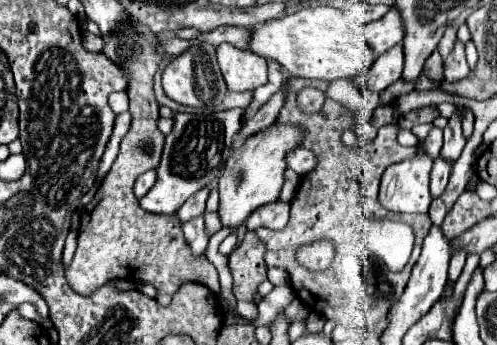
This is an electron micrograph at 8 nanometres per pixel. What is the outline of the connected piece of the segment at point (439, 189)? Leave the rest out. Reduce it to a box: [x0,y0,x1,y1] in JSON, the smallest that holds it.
[430,160,452,200]

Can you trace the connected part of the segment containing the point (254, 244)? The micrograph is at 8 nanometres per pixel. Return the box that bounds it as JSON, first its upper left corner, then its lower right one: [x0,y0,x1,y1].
[228,232,266,301]

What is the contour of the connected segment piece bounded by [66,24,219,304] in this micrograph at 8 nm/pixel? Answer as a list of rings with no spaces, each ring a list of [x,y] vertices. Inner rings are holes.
[[[136,24],[136,28],[140,28],[140,36],[128,36],[128,32],[120,32],[120,36],[106,36],[106,46],[104,46],[104,54],[120,64],[120,68],[124,68],[130,76],[130,84],[128,84],[128,98],[130,98],[130,112],[132,112],[132,126],[128,130],[128,134],[122,138],[120,144],[120,152],[116,162],[112,164],[110,172],[106,174],[106,178],[102,180],[98,192],[94,194],[92,202],[86,206],[84,214],[82,214],[82,222],[80,222],[80,236],[78,236],[78,248],[76,254],[72,258],[72,262],[66,266],[66,280],[68,284],[72,284],[72,288],[76,292],[92,294],[95,290],[104,286],[110,280],[130,280],[130,282],[144,282],[144,284],[152,284],[156,288],[156,300],[158,304],[170,304],[170,296],[178,290],[180,284],[184,282],[194,281],[207,286],[212,292],[218,294],[219,281],[217,270],[211,262],[208,262],[204,256],[202,258],[194,258],[190,252],[190,246],[182,234],[180,228],[180,220],[178,216],[160,216],[160,214],[150,214],[144,212],[138,204],[138,198],[134,196],[134,182],[136,178],[158,166],[160,162],[160,154],[162,154],[162,146],[164,146],[164,134],[158,130],[156,120],[158,120],[158,102],[154,96],[154,74],[158,70],[158,62],[160,56],[156,56],[156,48],[152,48],[152,44],[156,44],[156,36],[148,38],[146,36],[146,28]]]

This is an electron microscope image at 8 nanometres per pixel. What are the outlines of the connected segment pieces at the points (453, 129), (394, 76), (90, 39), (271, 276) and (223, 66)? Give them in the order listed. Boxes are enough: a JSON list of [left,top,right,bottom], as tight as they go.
[[440,116,466,162],[354,46,404,92],[82,35,104,52],[268,268,290,286],[218,44,268,92]]

